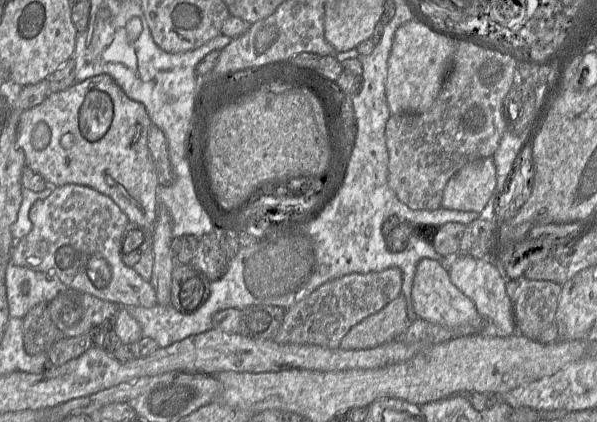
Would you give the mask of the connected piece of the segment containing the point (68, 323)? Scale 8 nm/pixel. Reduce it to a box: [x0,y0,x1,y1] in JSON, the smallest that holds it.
[47,289,122,338]

